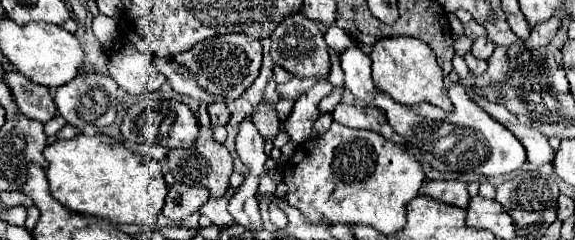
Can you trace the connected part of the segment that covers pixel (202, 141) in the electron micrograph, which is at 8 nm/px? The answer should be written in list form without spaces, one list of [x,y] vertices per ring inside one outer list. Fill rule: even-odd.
[[[200,127],[198,139],[188,149],[170,149],[166,155],[168,171],[174,175],[176,181],[184,185],[204,185],[208,187],[212,197],[222,197],[228,189],[228,179],[232,175],[232,157],[228,149],[212,139],[212,129]]]

